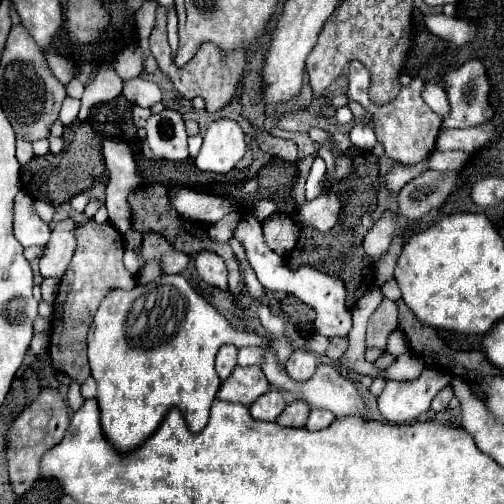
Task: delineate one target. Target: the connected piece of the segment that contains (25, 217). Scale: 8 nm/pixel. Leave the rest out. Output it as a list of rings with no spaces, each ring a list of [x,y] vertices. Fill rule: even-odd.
[[[21,190],[14,200],[13,232],[15,238],[23,246],[45,246],[49,242],[51,228],[37,214],[31,214],[30,206],[23,206],[23,195],[29,194]]]

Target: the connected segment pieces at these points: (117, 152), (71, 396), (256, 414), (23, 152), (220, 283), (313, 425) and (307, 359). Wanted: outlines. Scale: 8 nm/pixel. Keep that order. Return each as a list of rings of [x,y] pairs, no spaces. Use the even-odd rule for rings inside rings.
[[[103,140],[103,158],[109,172],[107,184],[107,210],[109,222],[125,234],[131,228],[131,212],[127,208],[127,194],[133,192],[141,184],[141,176],[137,174],[131,148],[121,140]]]
[[[75,380],[69,384],[69,394],[67,394],[67,400],[69,400],[69,406],[71,406],[73,410],[77,410],[77,408],[83,404],[83,398],[81,398],[81,394],[79,394],[79,384],[77,384]]]
[[[269,390],[269,392],[261,394],[249,406],[249,412],[251,412],[253,420],[277,420],[277,416],[283,412],[283,408],[285,408],[285,400],[283,400],[281,392]]]
[[[17,138],[17,160],[21,164],[27,164],[33,158],[33,150],[31,150],[31,142]]]
[[[199,252],[195,258],[195,268],[205,284],[227,290],[227,268],[221,256],[217,256],[215,252]]]
[[[314,408],[309,412],[309,418],[307,418],[305,428],[307,428],[307,430],[321,430],[321,428],[327,428],[329,422],[333,422],[333,420],[335,420],[333,413]]]
[[[297,350],[291,356],[285,370],[295,382],[305,382],[315,374],[315,368],[317,368],[317,358],[307,350]]]

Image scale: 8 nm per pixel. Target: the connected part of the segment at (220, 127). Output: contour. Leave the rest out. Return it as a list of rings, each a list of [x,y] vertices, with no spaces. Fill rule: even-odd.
[[[229,118],[213,120],[203,136],[203,146],[193,164],[203,172],[229,172],[245,154],[245,134]]]

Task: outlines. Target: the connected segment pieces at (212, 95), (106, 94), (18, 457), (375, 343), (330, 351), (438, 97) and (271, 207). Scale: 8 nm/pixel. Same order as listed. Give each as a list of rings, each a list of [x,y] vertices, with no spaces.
[[[161,5],[157,6],[157,18],[155,18],[155,26],[149,37],[149,46],[151,46],[153,56],[159,62],[159,70],[171,78],[175,92],[177,92],[177,84],[181,84],[179,92],[183,98],[195,98],[195,96],[205,98],[209,114],[215,114],[217,110],[221,110],[225,104],[231,102],[235,88],[241,80],[243,68],[245,68],[245,52],[247,52],[245,48],[237,48],[235,52],[221,52],[217,44],[203,44],[199,48],[199,54],[185,68],[177,68],[171,62],[171,48],[167,42],[167,8]]]
[[[113,68],[99,70],[93,82],[85,86],[83,96],[81,96],[81,112],[78,114],[78,119],[85,122],[93,104],[113,100],[121,94],[121,90],[123,90],[123,80],[117,76]]]
[[[45,388],[41,390],[39,398],[31,402],[11,424],[7,430],[7,470],[9,470],[9,482],[13,486],[13,492],[17,496],[25,494],[35,480],[41,476],[41,458],[47,450],[51,450],[67,432],[69,428],[69,416],[67,406],[57,390]]]
[[[383,298],[381,306],[369,318],[365,346],[385,352],[387,350],[387,338],[395,326],[397,326],[397,306],[393,300]]]
[[[329,338],[331,340],[331,344],[329,344],[329,348],[327,348],[327,356],[331,358],[331,360],[339,360],[343,354],[345,354],[345,350],[347,350],[347,346],[349,346],[349,340],[347,338]]]
[[[425,82],[421,88],[421,98],[439,114],[439,116],[447,116],[449,104],[447,104],[447,96],[445,90],[439,84],[433,82]]]
[[[259,200],[257,204],[255,204],[255,216],[259,218],[259,220],[263,220],[265,216],[269,216],[269,214],[273,214],[277,210],[277,204],[273,202],[273,200]]]

